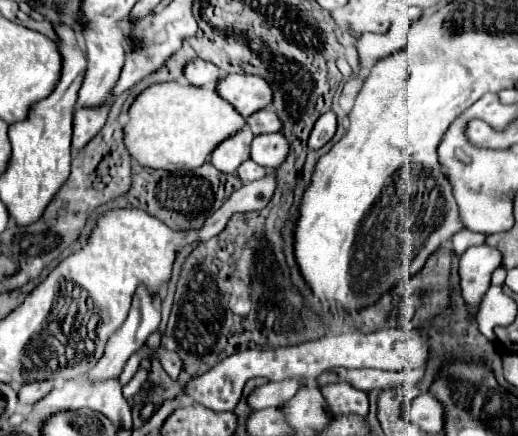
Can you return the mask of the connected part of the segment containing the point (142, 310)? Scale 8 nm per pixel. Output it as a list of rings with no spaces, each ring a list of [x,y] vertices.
[[[138,286],[134,298],[132,298],[132,308],[130,308],[130,314],[126,318],[126,322],[110,336],[108,340],[108,346],[106,346],[106,352],[102,356],[102,360],[92,368],[90,372],[90,378],[92,380],[104,380],[104,378],[118,378],[120,370],[124,368],[124,362],[144,346],[146,338],[158,330],[160,326],[160,298],[156,294],[152,294],[146,286]]]

